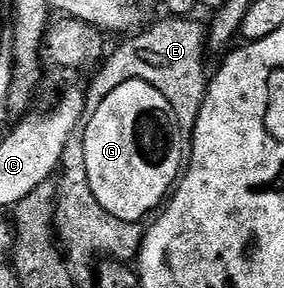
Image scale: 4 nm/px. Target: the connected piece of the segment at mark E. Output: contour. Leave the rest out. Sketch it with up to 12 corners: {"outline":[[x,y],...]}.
{"outline":[[162,17],[111,50],[85,88],[85,118],[133,79],[164,93],[172,146],[189,152],[207,86],[203,24]]}

